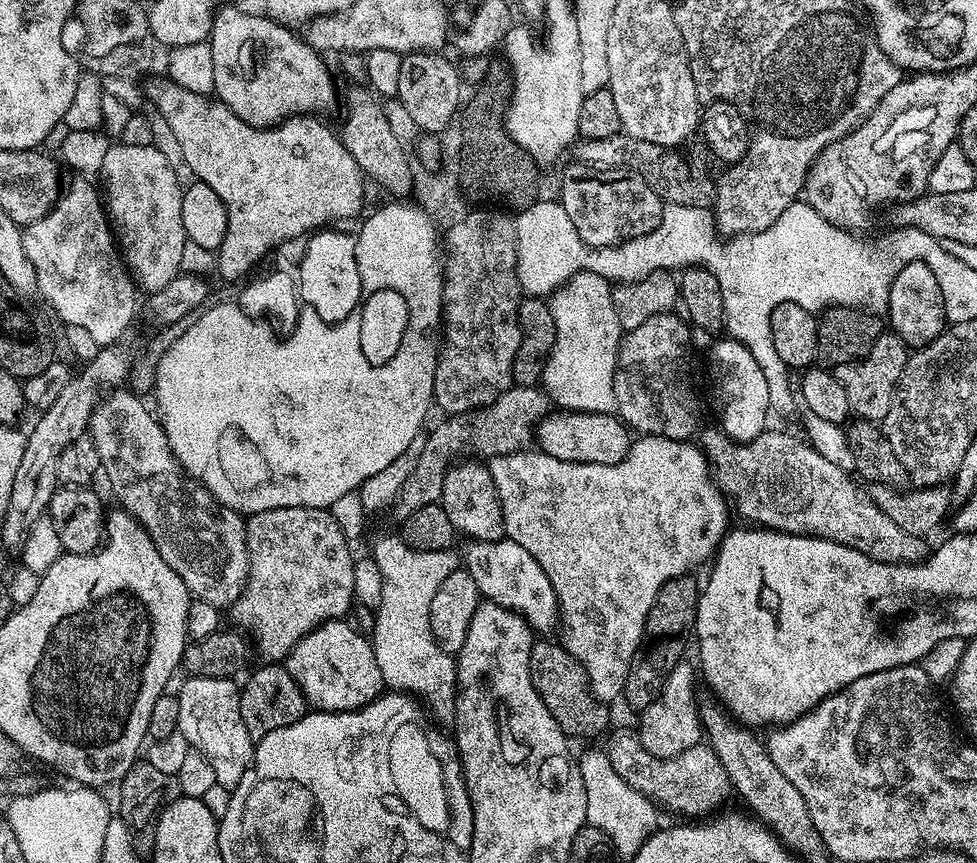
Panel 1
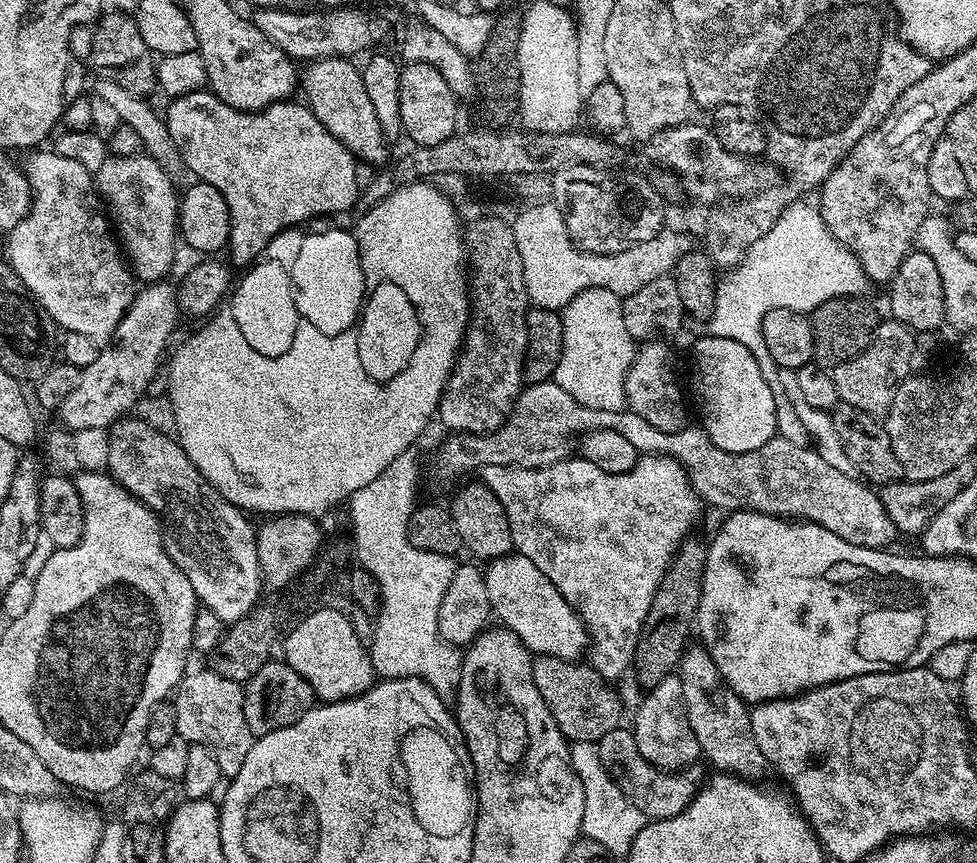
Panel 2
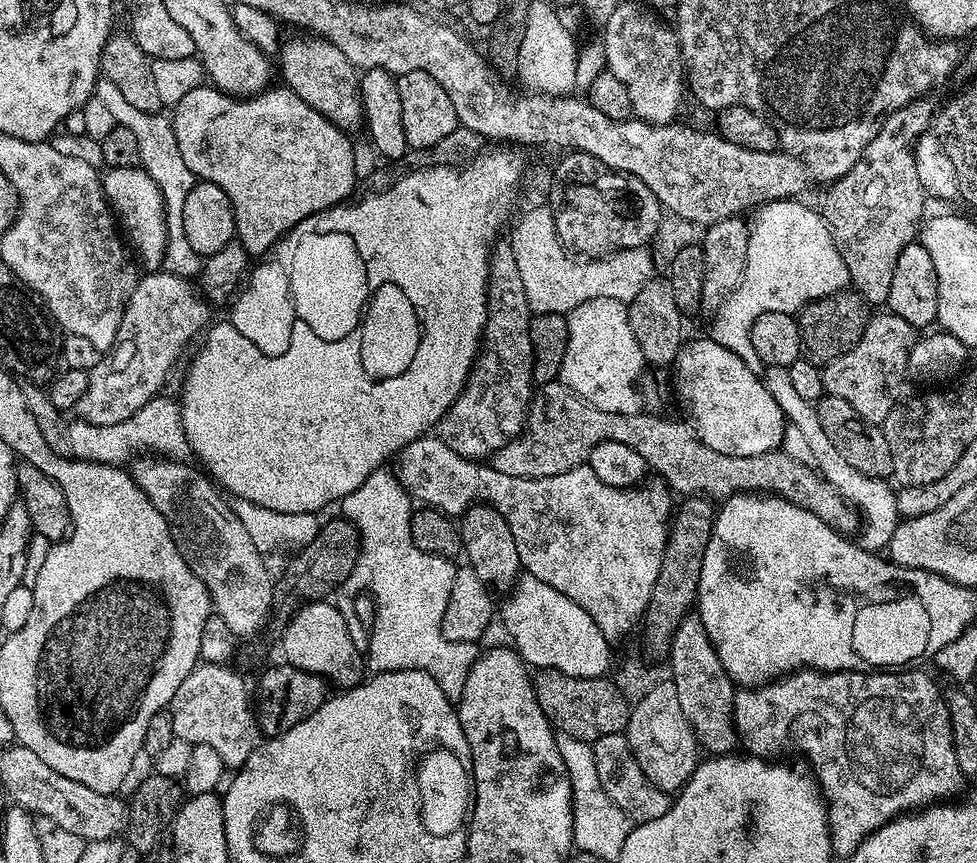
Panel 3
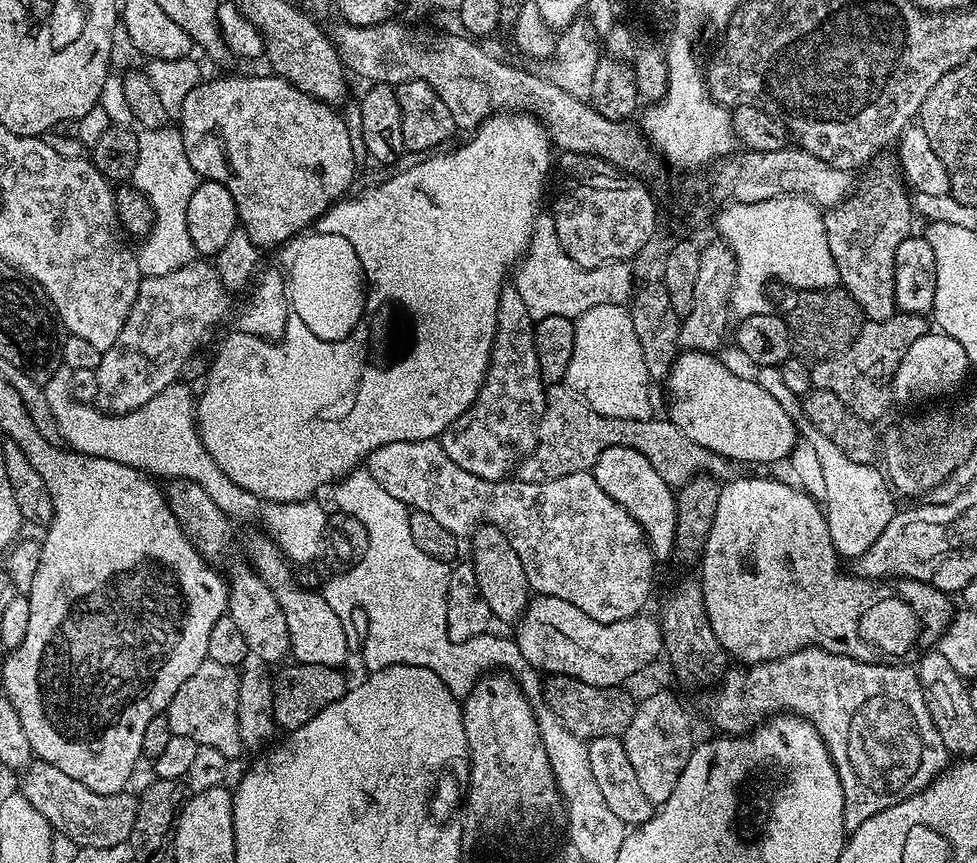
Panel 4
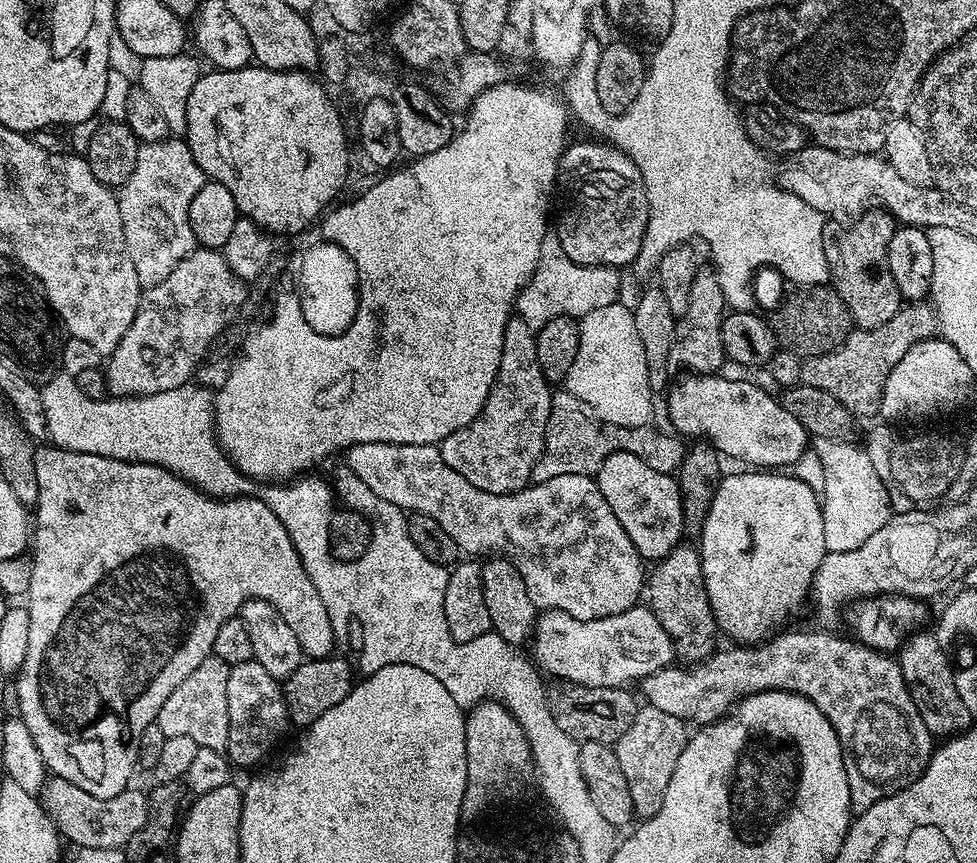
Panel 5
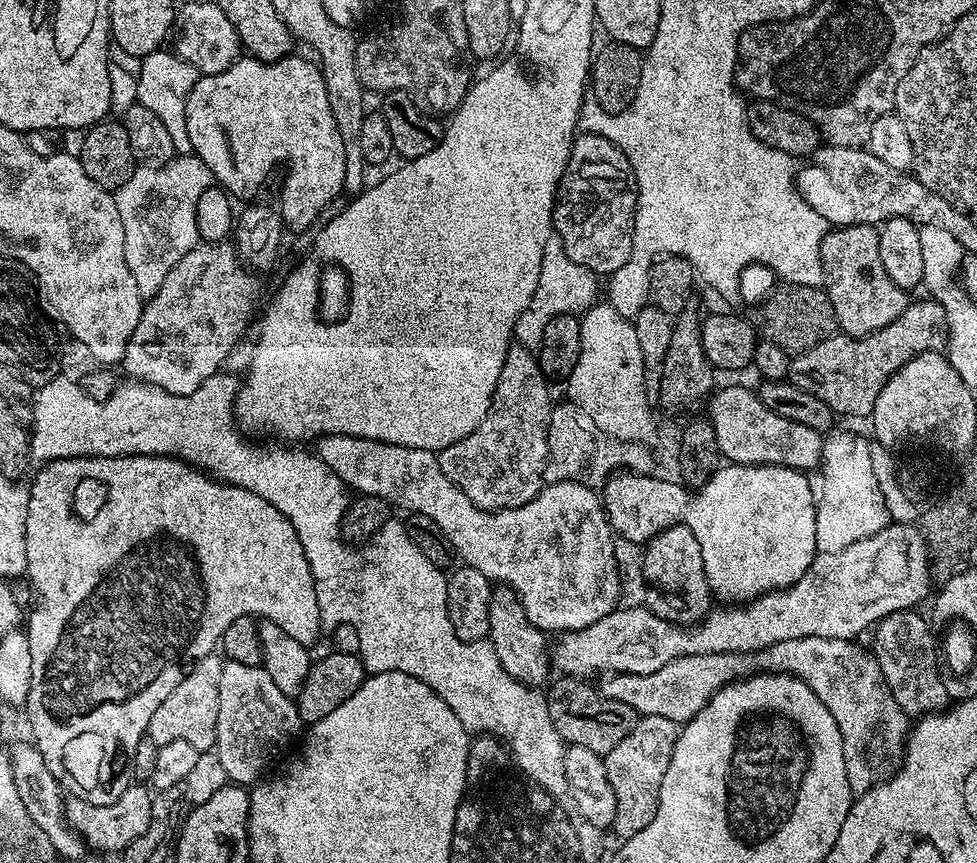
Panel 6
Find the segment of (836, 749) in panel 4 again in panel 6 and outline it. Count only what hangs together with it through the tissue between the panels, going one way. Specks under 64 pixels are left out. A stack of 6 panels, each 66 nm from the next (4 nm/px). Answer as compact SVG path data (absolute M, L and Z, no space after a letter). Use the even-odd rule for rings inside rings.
M786 638L786 642L774 642L765 648L754 652L723 652L722 654L690 654L678 658L674 662L666 662L662 670L654 670L654 674L626 674L625 672L613 672L605 675L598 687L606 698L614 698L618 702L626 702L640 716L657 716L658 718L670 718L677 726L683 726L689 720L693 720L708 705L708 699L715 692L727 688L729 683L753 674L761 672L787 672L797 676L834 714L834 722L838 722L838 730L842 730L842 754L846 762L846 778L850 778L850 786L853 793L868 792L876 787L881 780L889 775L888 760L901 755L902 738L910 732L910 718L898 706L894 700L894 694L890 692L890 686L886 684L886 678L882 676L882 670L878 666L875 656L867 647L859 648L859 643L850 640L835 640L834 638Z

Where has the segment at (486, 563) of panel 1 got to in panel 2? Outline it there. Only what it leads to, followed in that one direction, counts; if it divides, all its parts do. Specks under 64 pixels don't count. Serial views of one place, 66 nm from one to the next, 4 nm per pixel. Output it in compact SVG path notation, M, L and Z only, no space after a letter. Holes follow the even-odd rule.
M519 554L499 556L483 569L486 582L486 598L490 598L492 616L503 627L518 634L529 652L536 656L553 656L563 660L579 661L590 644L587 628L579 614L558 594L558 586L530 562L530 558Z

